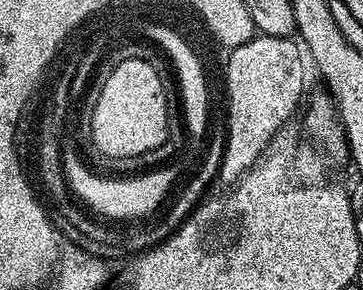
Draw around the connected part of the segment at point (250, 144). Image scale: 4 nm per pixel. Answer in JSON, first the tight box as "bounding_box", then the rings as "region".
{"bounding_box":[218,35,306,183],"region":[[[263,35],[250,38],[237,49],[231,50],[227,56],[228,66],[224,69],[223,85],[226,90],[227,137],[218,177],[220,181],[235,183],[251,171],[253,165],[267,153],[272,138],[291,122],[288,120],[300,96],[301,101],[305,96],[306,57],[292,37]]]}

